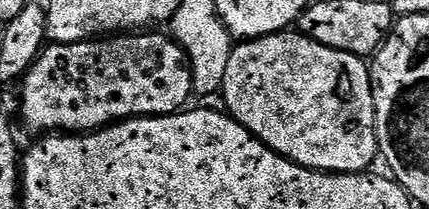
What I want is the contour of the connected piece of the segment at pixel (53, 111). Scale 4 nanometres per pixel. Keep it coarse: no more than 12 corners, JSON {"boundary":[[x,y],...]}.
{"boundary":[[175,37],[45,45],[20,86],[32,130],[79,136],[175,114]]}

